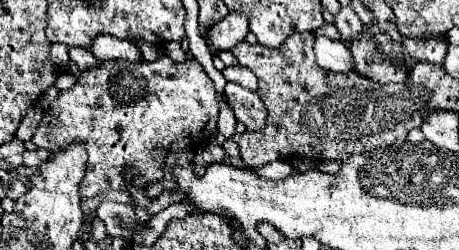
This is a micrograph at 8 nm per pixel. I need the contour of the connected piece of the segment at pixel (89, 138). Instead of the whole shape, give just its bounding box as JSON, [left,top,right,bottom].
[33,55,219,197]

